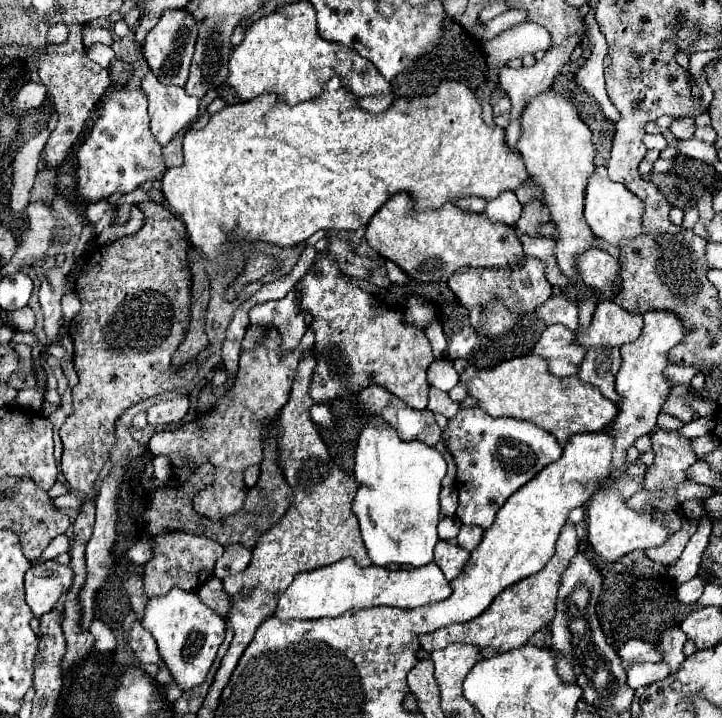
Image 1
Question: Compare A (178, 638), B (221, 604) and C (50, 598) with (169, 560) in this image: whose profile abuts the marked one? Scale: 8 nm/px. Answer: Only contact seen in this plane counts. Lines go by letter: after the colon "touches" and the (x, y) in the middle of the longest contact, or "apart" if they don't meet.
A: touches (171, 588)
B: touches (203, 581)
C: apart

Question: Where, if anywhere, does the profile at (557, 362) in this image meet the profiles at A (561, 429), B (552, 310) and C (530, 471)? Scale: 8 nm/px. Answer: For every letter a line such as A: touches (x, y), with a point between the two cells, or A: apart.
A: touches (549, 369)
B: touches (563, 325)
C: apart

